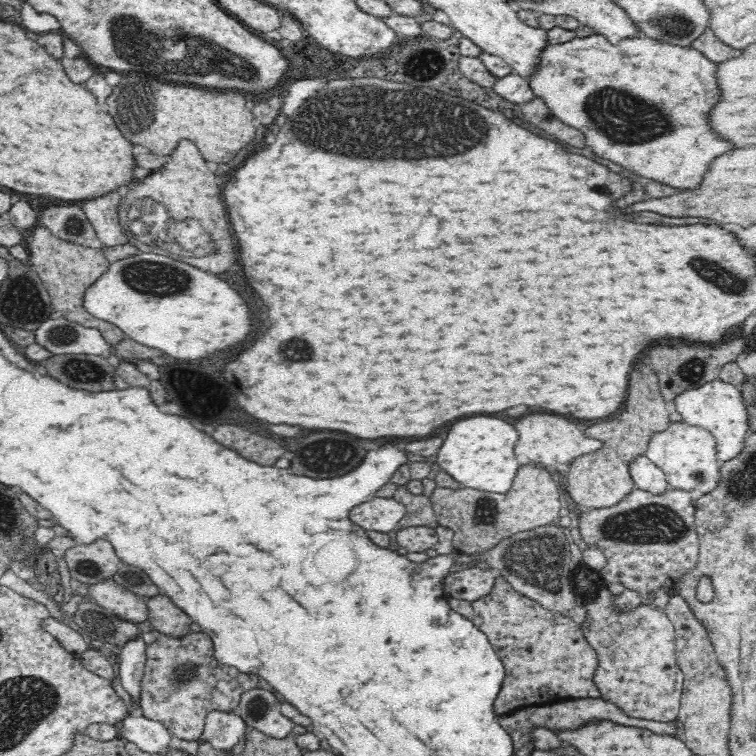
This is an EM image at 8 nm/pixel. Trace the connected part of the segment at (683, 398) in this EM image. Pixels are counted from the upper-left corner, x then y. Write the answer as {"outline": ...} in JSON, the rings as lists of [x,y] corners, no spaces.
{"outline":[[[718,378],[678,396],[673,409],[682,415],[684,422],[712,433],[717,442],[717,459],[723,464],[743,451],[745,440],[750,433],[750,412],[747,411],[746,403],[739,386]]]}

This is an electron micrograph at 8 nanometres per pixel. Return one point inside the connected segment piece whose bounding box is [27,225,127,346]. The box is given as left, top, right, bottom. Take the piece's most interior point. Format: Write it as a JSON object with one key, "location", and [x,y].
{"location":[67,270]}

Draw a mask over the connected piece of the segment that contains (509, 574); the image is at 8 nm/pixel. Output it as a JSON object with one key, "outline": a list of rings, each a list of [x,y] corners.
{"outline":[[[552,523],[550,525],[534,527],[527,531],[520,531],[511,537],[501,540],[495,547],[484,551],[480,556],[470,557],[470,555],[458,553],[454,558],[454,562],[465,565],[472,564],[473,561],[486,562],[488,568],[497,574],[501,574],[520,594],[539,602],[542,607],[550,611],[562,613],[563,616],[570,618],[584,630],[584,628],[588,628],[590,619],[588,619],[588,611],[586,611],[585,606],[579,604],[577,597],[572,593],[572,588],[570,588],[570,544],[571,540],[567,531],[557,525],[557,523]]]}

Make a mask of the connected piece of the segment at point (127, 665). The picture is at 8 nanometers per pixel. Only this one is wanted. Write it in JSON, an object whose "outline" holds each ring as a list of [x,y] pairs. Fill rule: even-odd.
{"outline":[[[142,637],[130,640],[126,646],[119,650],[120,665],[118,674],[122,681],[122,686],[128,694],[139,703],[142,692],[142,680],[145,672],[145,662],[147,659],[146,649]]]}

